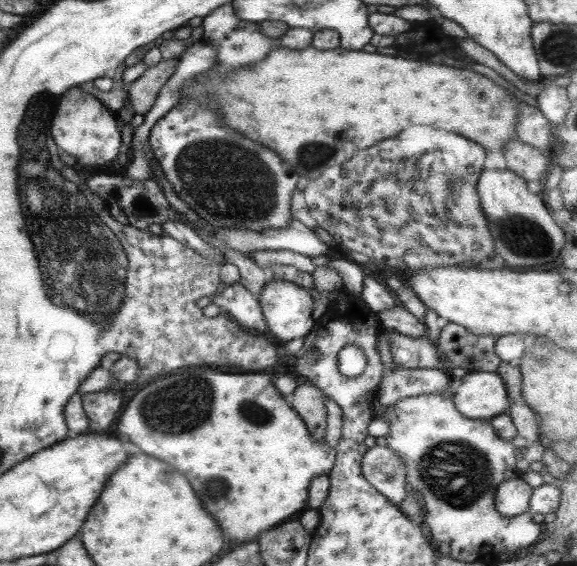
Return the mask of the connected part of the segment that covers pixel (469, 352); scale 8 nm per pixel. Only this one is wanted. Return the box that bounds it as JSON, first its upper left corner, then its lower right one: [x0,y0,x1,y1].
[435,322,501,372]

